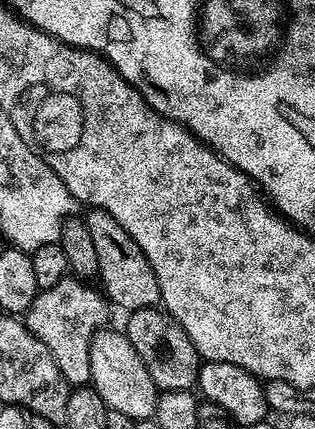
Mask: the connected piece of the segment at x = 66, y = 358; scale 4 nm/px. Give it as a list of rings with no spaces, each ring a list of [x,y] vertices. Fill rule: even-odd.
[[[65,278],[58,286],[50,286],[37,291],[34,302],[30,302],[27,312],[23,313],[24,325],[54,354],[58,370],[68,379],[69,385],[84,386],[92,379],[90,372],[90,348],[97,333],[105,327],[108,320],[107,299],[95,287],[82,280]]]

